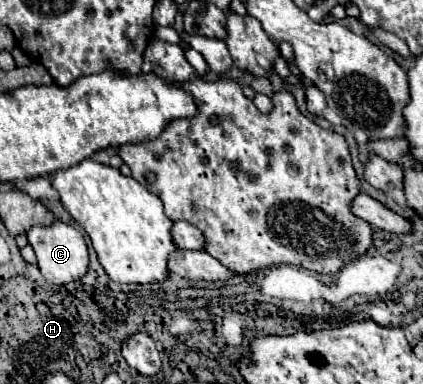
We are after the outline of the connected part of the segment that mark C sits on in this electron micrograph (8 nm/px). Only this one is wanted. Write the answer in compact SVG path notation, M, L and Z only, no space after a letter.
M57 220L55 224L51 224L47 228L43 228L43 226L31 228L27 232L27 238L29 238L29 244L33 246L33 250L37 254L39 270L41 270L41 274L45 276L45 280L49 284L63 286L63 284L79 280L81 276L87 274L89 252L87 252L87 244L85 244L85 238L83 238L83 234L81 234L79 228Z

